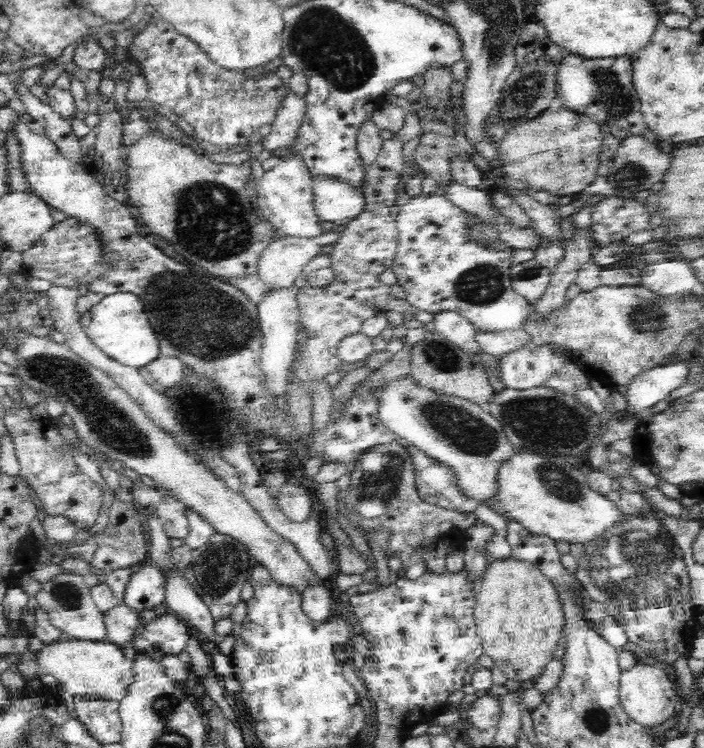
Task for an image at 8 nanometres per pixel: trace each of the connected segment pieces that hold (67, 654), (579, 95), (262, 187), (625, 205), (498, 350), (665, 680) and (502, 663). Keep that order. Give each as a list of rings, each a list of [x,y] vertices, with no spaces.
[[[61,641],[51,646],[45,645],[36,653],[35,661],[42,674],[56,677],[62,690],[88,700],[120,703],[128,696],[128,688],[136,680],[134,660],[110,642]]]
[[[566,53],[557,65],[556,96],[562,100],[564,109],[590,117],[600,124],[604,134],[612,134],[619,142],[630,136],[642,136],[648,142],[657,143],[657,135],[644,122],[633,75],[633,63],[628,56],[616,59],[584,59],[582,56]]]
[[[300,156],[280,160],[272,170],[264,172],[262,178],[255,182],[258,208],[280,235],[312,238],[324,233],[315,213],[314,182]]]
[[[610,195],[596,204],[592,212],[592,227],[594,227],[594,237],[600,244],[611,242],[624,242],[630,245],[643,245],[653,239],[652,231],[654,226],[650,224],[653,215],[644,208],[643,202],[633,198],[618,197]]]
[[[526,329],[516,330],[516,332],[476,332],[476,341],[480,343],[483,352],[492,354],[492,356],[498,356],[498,358],[504,358],[512,352],[518,352],[522,346],[526,344],[532,344],[532,334],[526,331]]]
[[[660,662],[654,666],[635,663],[630,670],[622,671],[619,678],[619,699],[622,708],[638,724],[648,728],[661,725],[674,714],[674,706],[678,702],[672,690],[671,680],[670,670]]]
[[[511,557],[494,560],[481,578],[473,612],[481,648],[508,680],[530,685],[554,658],[554,650],[566,638],[566,615],[560,593],[532,564]]]

